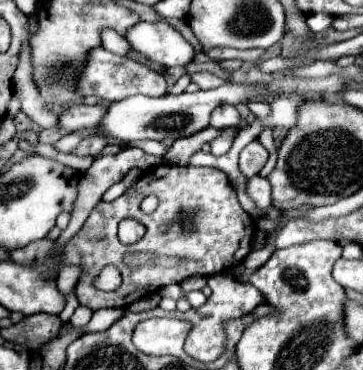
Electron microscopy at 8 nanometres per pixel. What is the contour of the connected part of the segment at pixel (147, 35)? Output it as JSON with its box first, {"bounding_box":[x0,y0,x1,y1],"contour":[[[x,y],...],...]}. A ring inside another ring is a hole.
{"bounding_box":[125,21,193,67],"contour":[[[139,21],[125,33],[127,43],[163,67],[187,65],[193,59],[193,47],[165,21]]]}

